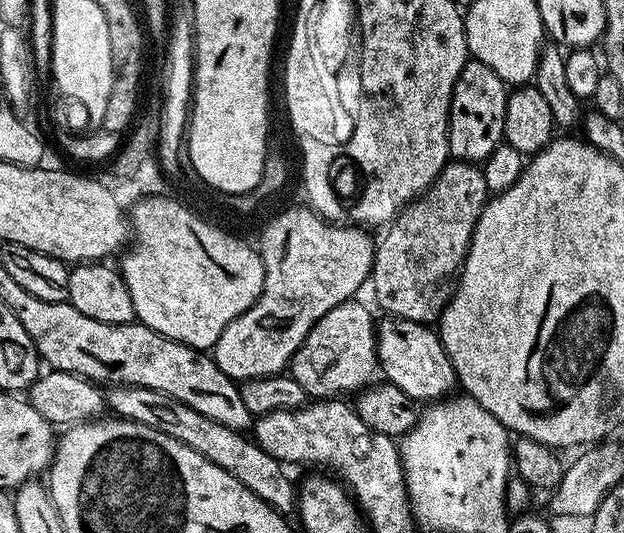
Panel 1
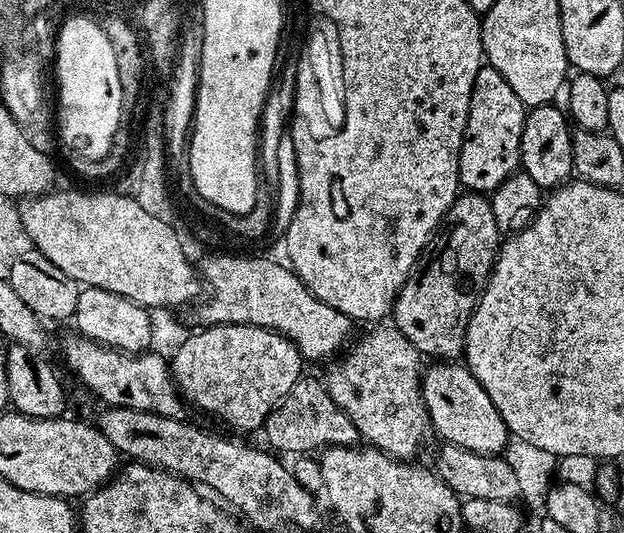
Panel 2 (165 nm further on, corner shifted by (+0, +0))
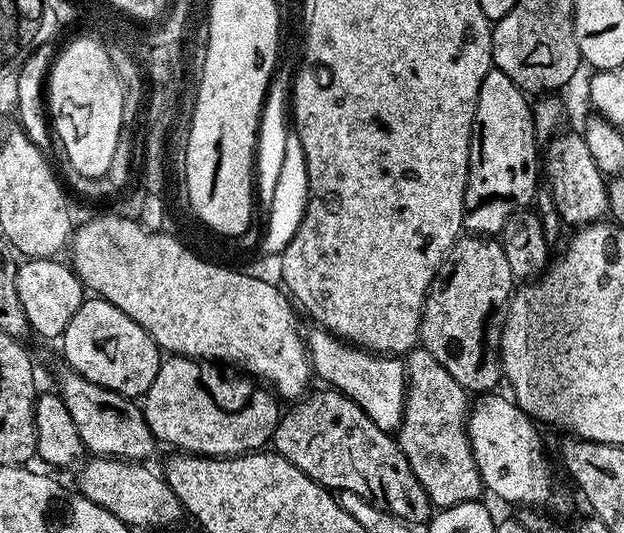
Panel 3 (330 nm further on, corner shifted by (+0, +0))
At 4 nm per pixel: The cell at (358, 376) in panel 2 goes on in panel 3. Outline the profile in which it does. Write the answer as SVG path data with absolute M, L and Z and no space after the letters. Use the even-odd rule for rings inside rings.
M417 346L406 356L406 391L404 393L404 416L400 419L398 429L398 443L402 454L406 454L406 462L410 462L410 470L414 470L414 478L426 490L426 494L432 499L437 509L456 506L459 503L479 501L480 492L485 491L484 483L480 477L478 466L474 462L472 447L468 441L468 414L470 411L470 396L465 392L454 378L422 346Z

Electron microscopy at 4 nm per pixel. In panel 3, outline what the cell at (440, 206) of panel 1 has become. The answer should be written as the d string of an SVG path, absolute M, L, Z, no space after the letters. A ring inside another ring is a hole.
M475 234L461 235L455 246L444 257L444 265L437 272L428 297L424 299L424 309L420 319L419 343L462 386L469 394L488 394L496 383L501 383L500 370L500 330L504 327L504 313L514 291L514 277L506 262L504 245L499 239Z

